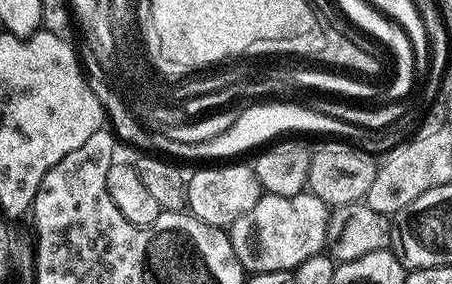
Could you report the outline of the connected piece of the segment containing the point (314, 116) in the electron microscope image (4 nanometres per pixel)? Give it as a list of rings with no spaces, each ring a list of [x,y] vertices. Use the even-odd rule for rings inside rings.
[[[249,105],[244,106],[237,114],[235,123],[227,131],[218,136],[205,140],[203,142],[181,142],[170,139],[166,132],[159,136],[159,143],[163,143],[160,154],[169,156],[173,159],[207,159],[203,161],[227,161],[242,155],[239,155],[249,149],[256,150],[277,138],[296,133],[306,135],[305,133],[323,133],[325,137],[336,137],[356,144],[361,150],[374,155],[384,155],[393,148],[398,147],[400,143],[406,142],[411,136],[414,136],[419,121],[413,110],[407,109],[403,117],[397,119],[399,127],[395,131],[383,131],[381,128],[360,127],[349,122],[333,118],[316,107],[309,105],[305,111],[252,111]]]

